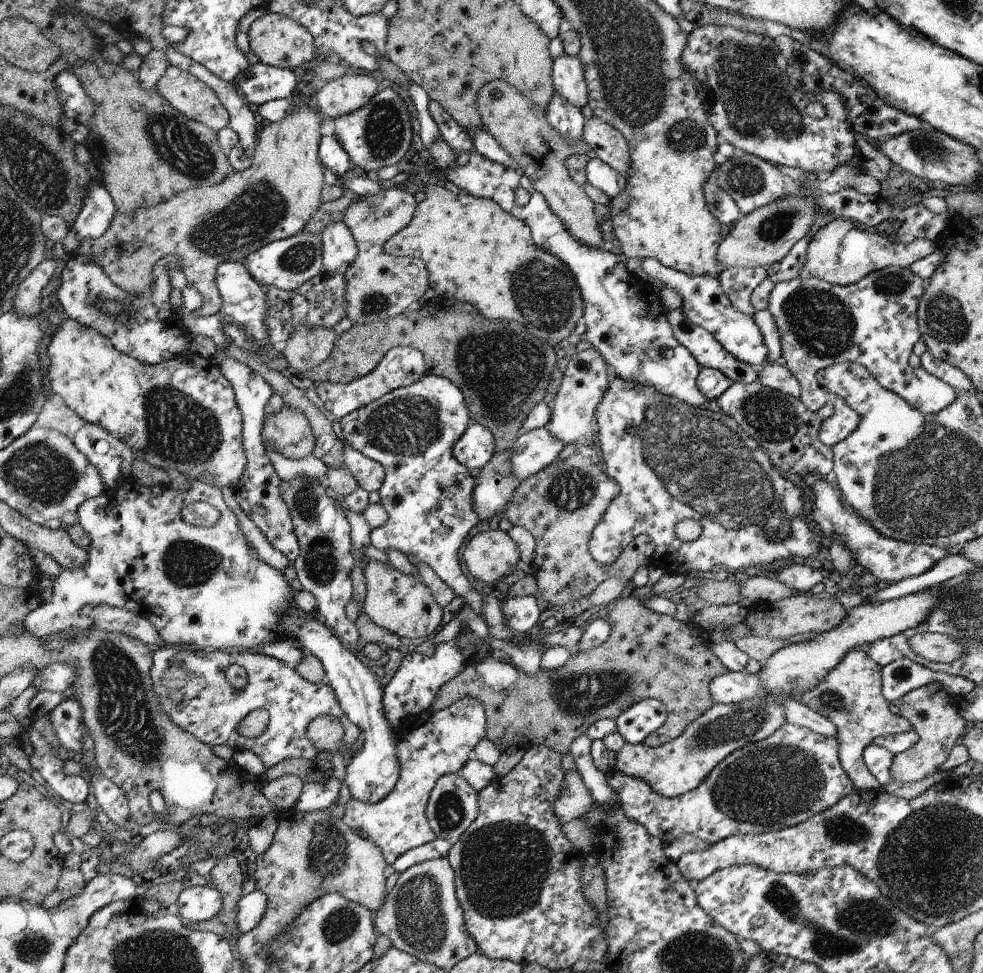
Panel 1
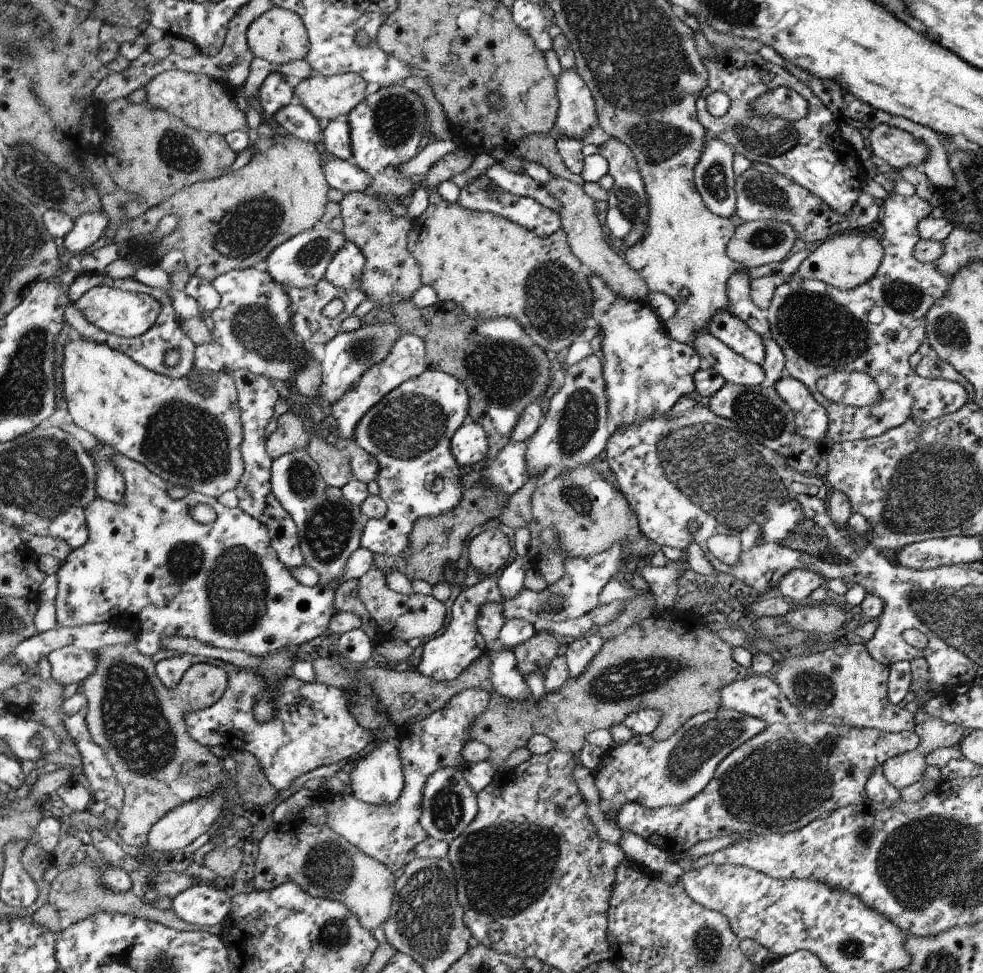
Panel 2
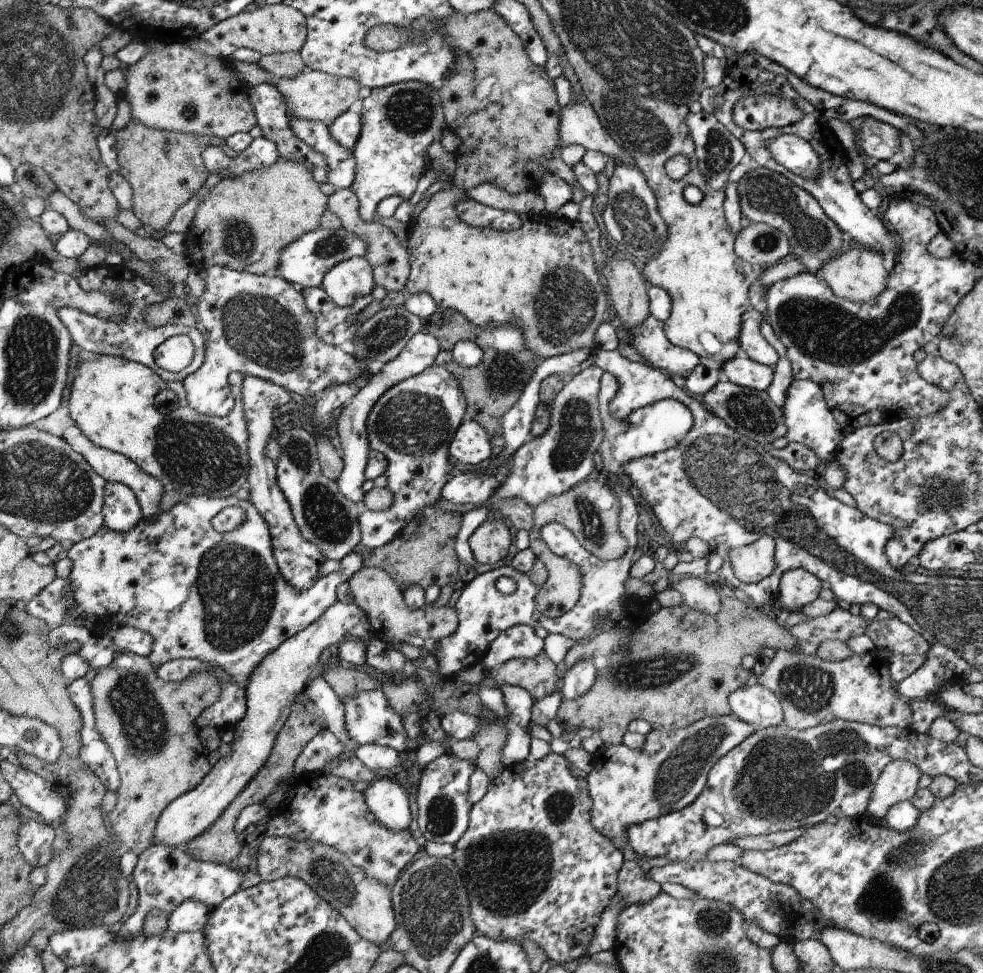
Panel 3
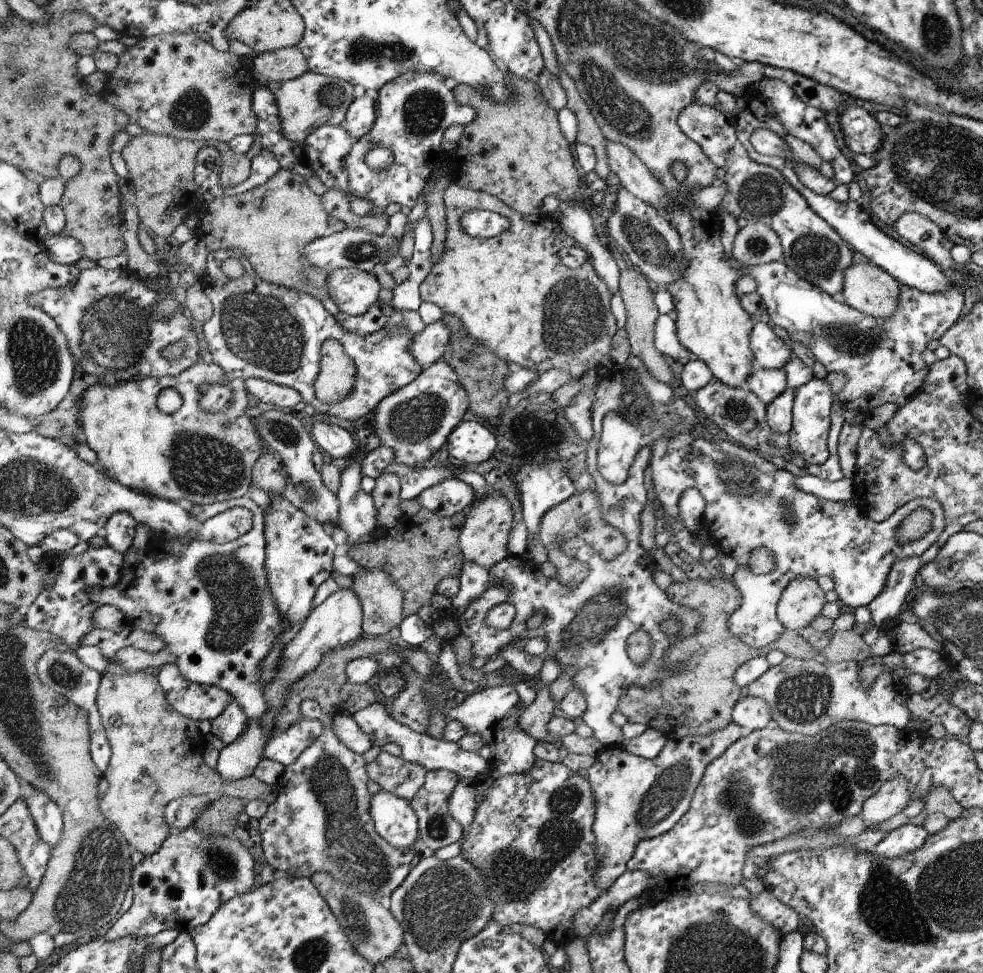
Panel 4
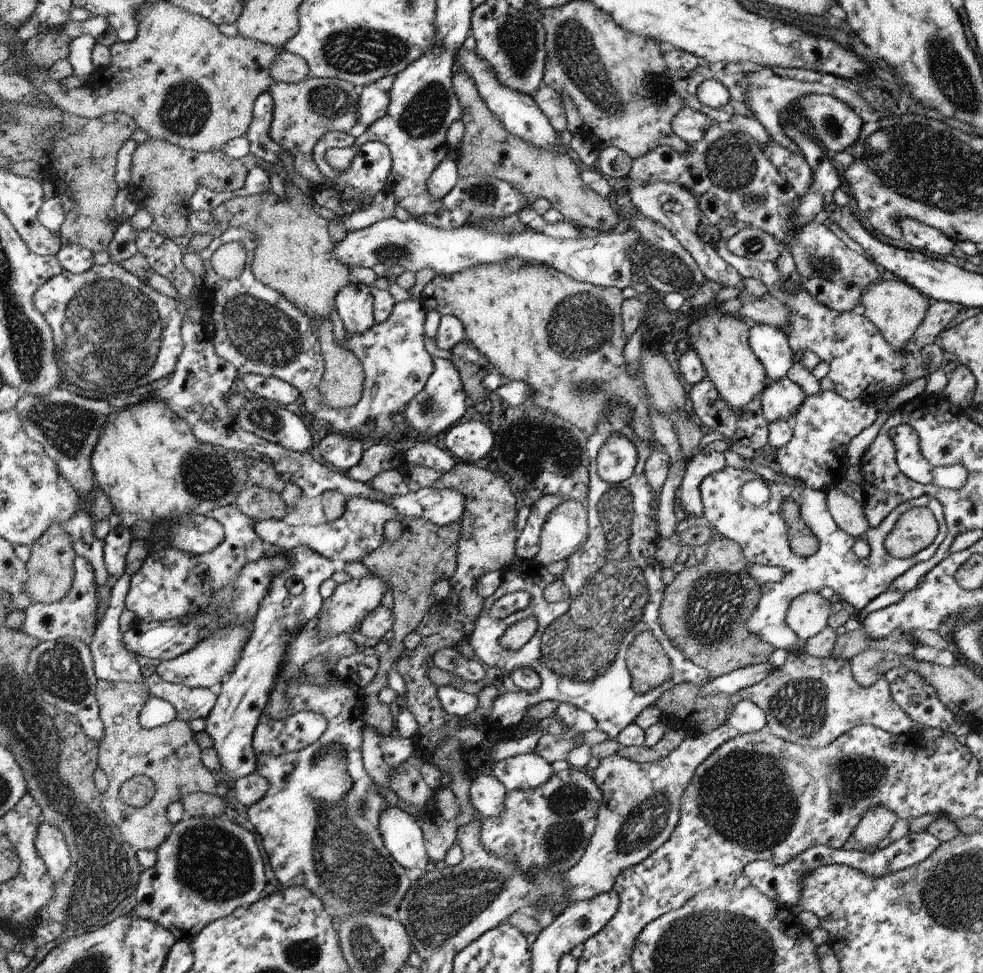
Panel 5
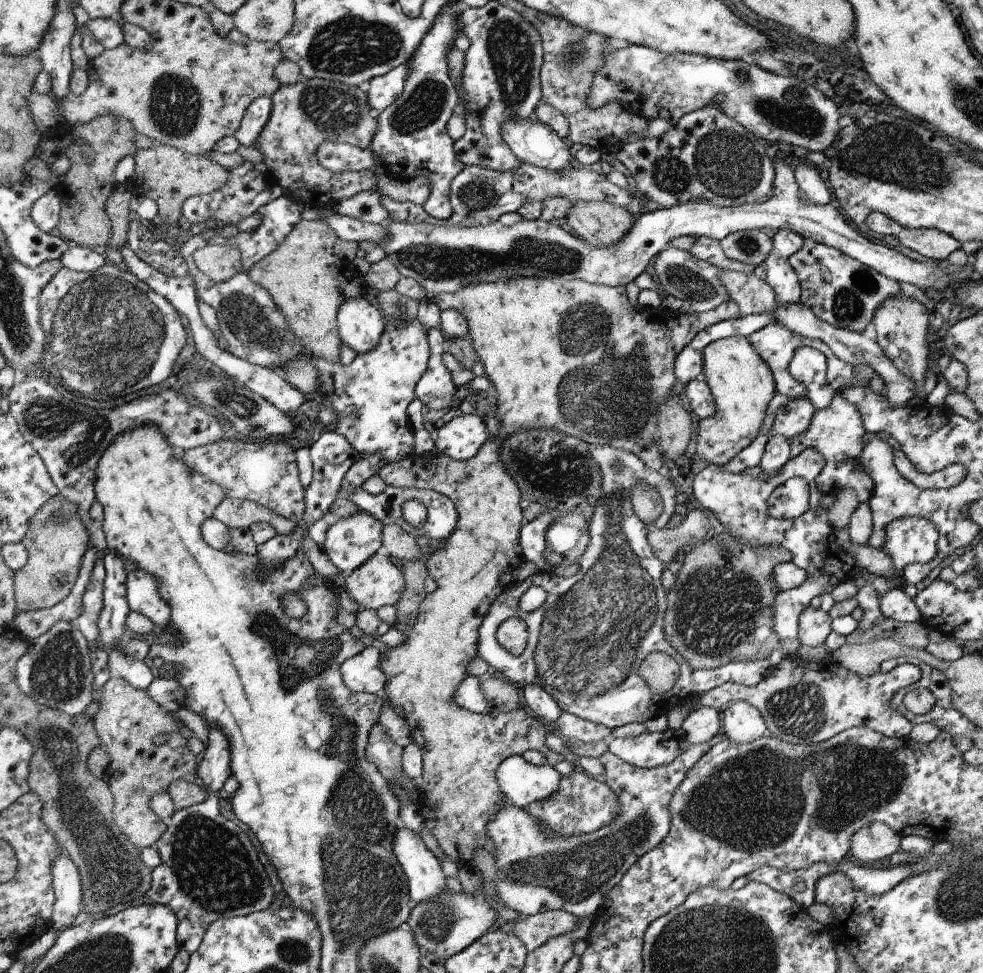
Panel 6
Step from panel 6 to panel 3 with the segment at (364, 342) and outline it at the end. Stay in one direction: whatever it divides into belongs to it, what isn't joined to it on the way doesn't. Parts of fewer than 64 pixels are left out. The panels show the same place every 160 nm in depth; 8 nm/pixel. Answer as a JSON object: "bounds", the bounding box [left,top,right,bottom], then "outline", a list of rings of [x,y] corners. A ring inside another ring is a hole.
{"bounds":[322,258,375,307],"outline":[[[350,258],[324,276],[322,290],[333,304],[340,307],[352,306],[358,298],[372,293],[375,287],[372,261],[369,258]]]}

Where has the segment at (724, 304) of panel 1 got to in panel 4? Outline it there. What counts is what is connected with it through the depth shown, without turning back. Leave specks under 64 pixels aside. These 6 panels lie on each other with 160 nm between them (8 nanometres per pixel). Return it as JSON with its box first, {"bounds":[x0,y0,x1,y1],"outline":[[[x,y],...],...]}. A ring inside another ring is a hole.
{"bounds":[750,322,792,370],"outline":[[[758,322],[754,324],[751,332],[750,346],[756,362],[768,370],[785,369],[788,360],[792,360],[791,347],[784,344],[783,340],[776,336],[770,323]]]}

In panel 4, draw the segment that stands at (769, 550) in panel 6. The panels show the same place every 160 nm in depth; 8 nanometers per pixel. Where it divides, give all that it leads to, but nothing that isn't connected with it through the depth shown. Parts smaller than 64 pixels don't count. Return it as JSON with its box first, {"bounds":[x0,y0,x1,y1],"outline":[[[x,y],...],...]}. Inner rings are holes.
{"bounds":[618,576,768,739],"outline":[[[728,576],[706,580],[702,577],[696,580],[688,578],[686,582],[672,583],[665,592],[676,606],[694,610],[702,618],[702,626],[692,639],[686,641],[678,638],[680,622],[676,622],[676,618],[666,618],[660,624],[660,630],[673,644],[664,654],[664,662],[672,670],[678,668],[678,664],[684,664],[686,668],[682,672],[672,672],[672,676],[666,676],[648,690],[641,690],[638,686],[626,688],[628,692],[622,692],[618,712],[628,718],[628,723],[653,727],[666,735],[667,739],[702,736],[722,730],[732,723],[734,707],[745,692],[732,682],[732,676],[750,660],[766,657],[768,648],[750,648],[731,632],[731,616],[743,604],[743,593]]]}

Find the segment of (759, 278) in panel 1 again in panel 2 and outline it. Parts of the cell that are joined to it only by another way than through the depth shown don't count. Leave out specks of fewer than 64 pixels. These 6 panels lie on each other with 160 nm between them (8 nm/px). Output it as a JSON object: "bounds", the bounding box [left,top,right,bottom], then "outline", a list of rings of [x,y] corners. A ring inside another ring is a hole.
{"bounds":[726,270,770,338],"outline":[[[746,270],[734,272],[726,282],[728,294],[728,311],[739,317],[748,326],[755,330],[762,338],[768,338],[770,328],[766,312],[754,305],[750,298],[750,276]]]}

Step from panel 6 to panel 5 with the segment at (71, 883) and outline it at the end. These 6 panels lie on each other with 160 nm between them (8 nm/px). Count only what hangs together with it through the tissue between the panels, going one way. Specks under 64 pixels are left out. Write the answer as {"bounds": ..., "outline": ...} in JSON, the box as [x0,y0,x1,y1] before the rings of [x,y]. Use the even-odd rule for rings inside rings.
{"bounds":[38,821,73,882],"outline":[[[42,821],[38,847],[56,882],[63,881],[73,865],[72,851],[64,831],[58,825]]]}

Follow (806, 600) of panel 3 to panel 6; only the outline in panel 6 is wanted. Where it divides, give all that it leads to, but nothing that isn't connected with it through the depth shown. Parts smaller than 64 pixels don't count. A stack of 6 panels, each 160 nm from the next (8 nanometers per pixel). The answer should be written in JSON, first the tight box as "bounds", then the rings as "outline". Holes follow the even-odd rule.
{"bounds":[799,605,832,647],"outline":[[[808,605],[799,616],[799,639],[802,646],[815,647],[824,643],[832,632],[832,621],[826,607],[816,609]]]}

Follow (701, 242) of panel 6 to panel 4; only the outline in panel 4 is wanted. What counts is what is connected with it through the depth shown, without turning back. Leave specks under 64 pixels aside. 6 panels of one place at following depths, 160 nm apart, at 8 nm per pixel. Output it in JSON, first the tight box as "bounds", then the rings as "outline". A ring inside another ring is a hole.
{"bounds":[749,212,964,416],"outline":[[[906,212],[896,220],[896,232],[900,238],[912,242],[924,256],[934,260],[953,279],[952,290],[934,294],[902,286],[898,310],[890,318],[874,318],[860,313],[840,298],[830,296],[803,280],[779,261],[753,265],[749,271],[758,284],[756,292],[760,294],[772,327],[784,328],[792,340],[806,346],[829,374],[843,373],[845,384],[839,396],[840,402],[845,410],[860,410],[865,416],[882,404],[894,402],[902,407],[914,399],[920,390],[920,382],[926,380],[930,372],[930,365],[922,360],[924,348],[930,340],[939,340],[955,327],[964,308],[964,288],[955,271],[959,264],[942,246],[945,235],[939,226],[926,216]]]}

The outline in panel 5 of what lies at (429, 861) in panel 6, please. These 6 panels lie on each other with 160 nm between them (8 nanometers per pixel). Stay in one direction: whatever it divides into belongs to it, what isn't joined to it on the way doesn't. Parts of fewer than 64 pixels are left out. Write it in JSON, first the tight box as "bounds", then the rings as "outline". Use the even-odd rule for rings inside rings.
{"bounds":[379,803,428,880],"outline":[[[388,803],[379,820],[379,831],[388,852],[401,865],[416,872],[418,880],[426,872],[428,864],[427,850],[421,826],[417,818],[400,807]]]}

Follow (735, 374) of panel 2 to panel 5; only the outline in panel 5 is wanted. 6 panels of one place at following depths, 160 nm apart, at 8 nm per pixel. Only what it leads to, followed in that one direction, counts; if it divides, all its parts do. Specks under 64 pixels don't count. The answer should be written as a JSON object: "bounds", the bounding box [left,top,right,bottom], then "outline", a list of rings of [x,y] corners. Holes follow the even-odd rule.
{"bounds":[758,376,807,422],"outline":[[[786,376],[775,381],[769,379],[766,388],[758,397],[762,401],[763,415],[768,422],[772,422],[781,418],[792,420],[807,394],[799,384]]]}

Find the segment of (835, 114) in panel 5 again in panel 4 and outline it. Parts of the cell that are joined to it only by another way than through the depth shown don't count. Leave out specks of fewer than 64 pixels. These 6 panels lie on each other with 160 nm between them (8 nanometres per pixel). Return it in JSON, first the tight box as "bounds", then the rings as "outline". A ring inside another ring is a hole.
{"bounds":[840,105,884,156],"outline":[[[850,105],[840,114],[840,126],[850,152],[871,156],[880,150],[884,132],[868,107]]]}

